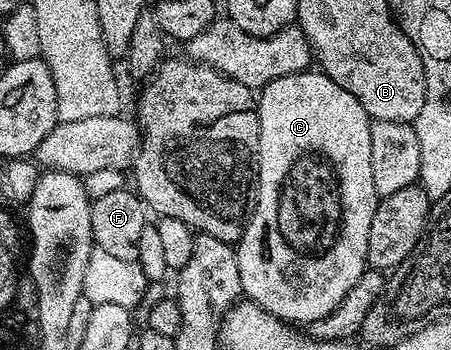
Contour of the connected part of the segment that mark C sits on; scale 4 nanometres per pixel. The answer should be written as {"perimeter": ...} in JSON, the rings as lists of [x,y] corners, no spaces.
{"perimeter":[[[302,72],[288,74],[279,80],[271,80],[271,84],[262,86],[256,99],[259,116],[259,160],[257,161],[257,203],[241,241],[236,243],[237,263],[239,264],[239,280],[242,295],[248,301],[259,304],[267,312],[277,318],[283,318],[290,324],[312,324],[315,320],[326,318],[355,288],[355,280],[363,276],[367,268],[367,232],[371,232],[371,216],[375,216],[375,208],[379,201],[375,192],[375,180],[371,176],[371,121],[369,113],[347,92],[347,88],[339,88],[335,80],[331,80],[324,72]]]}

